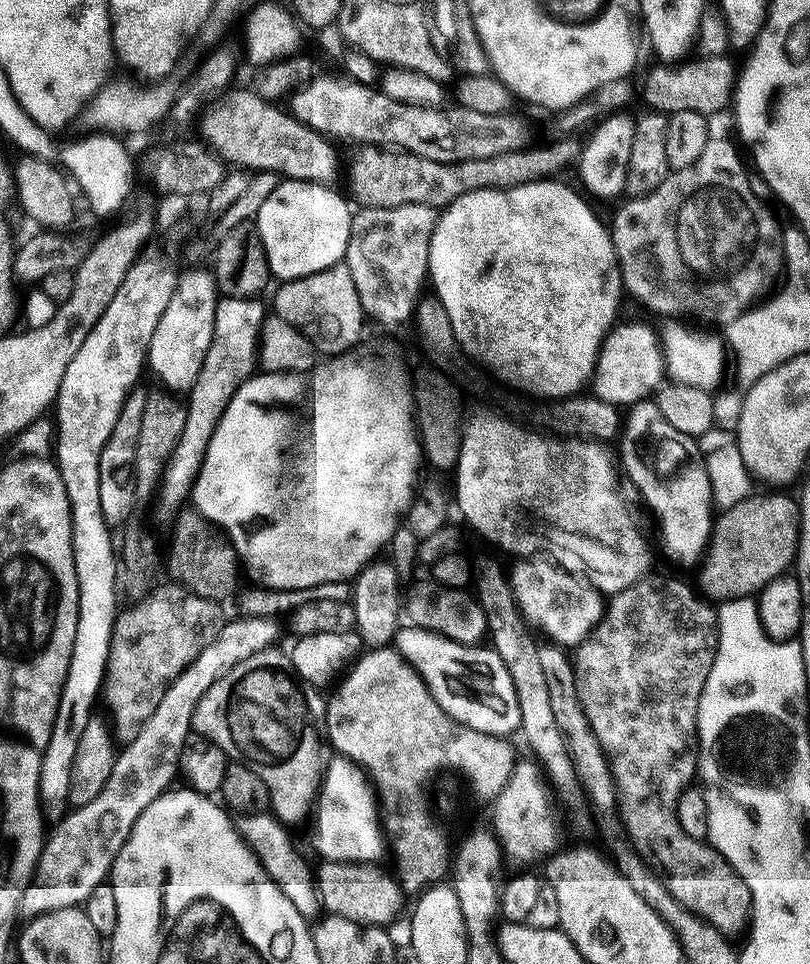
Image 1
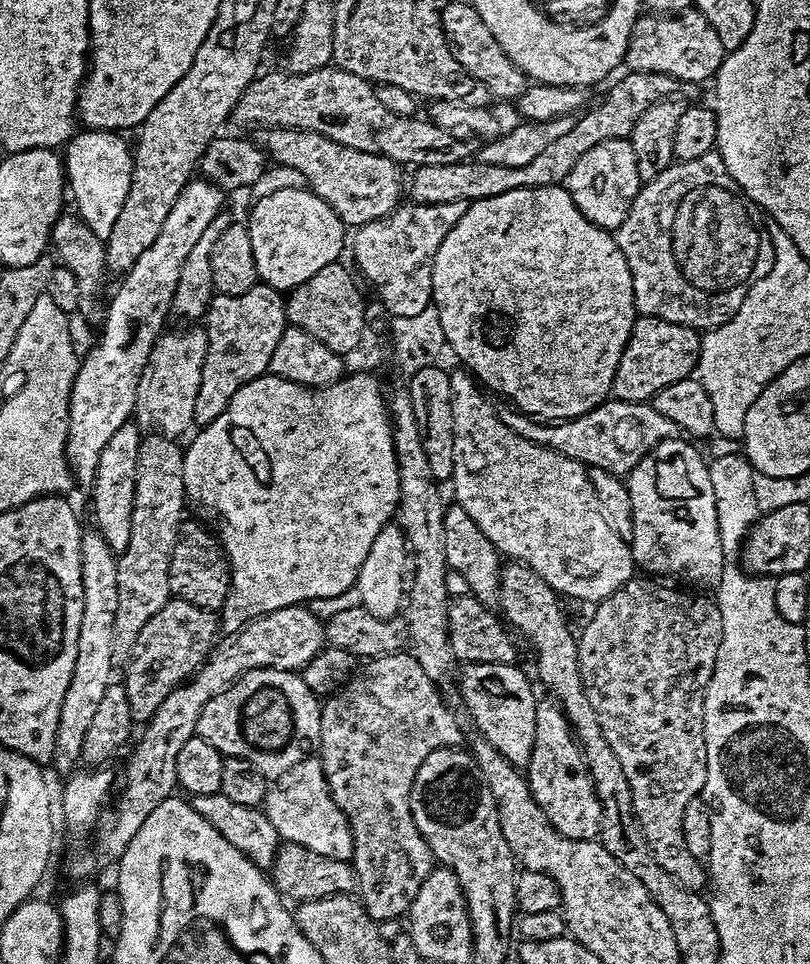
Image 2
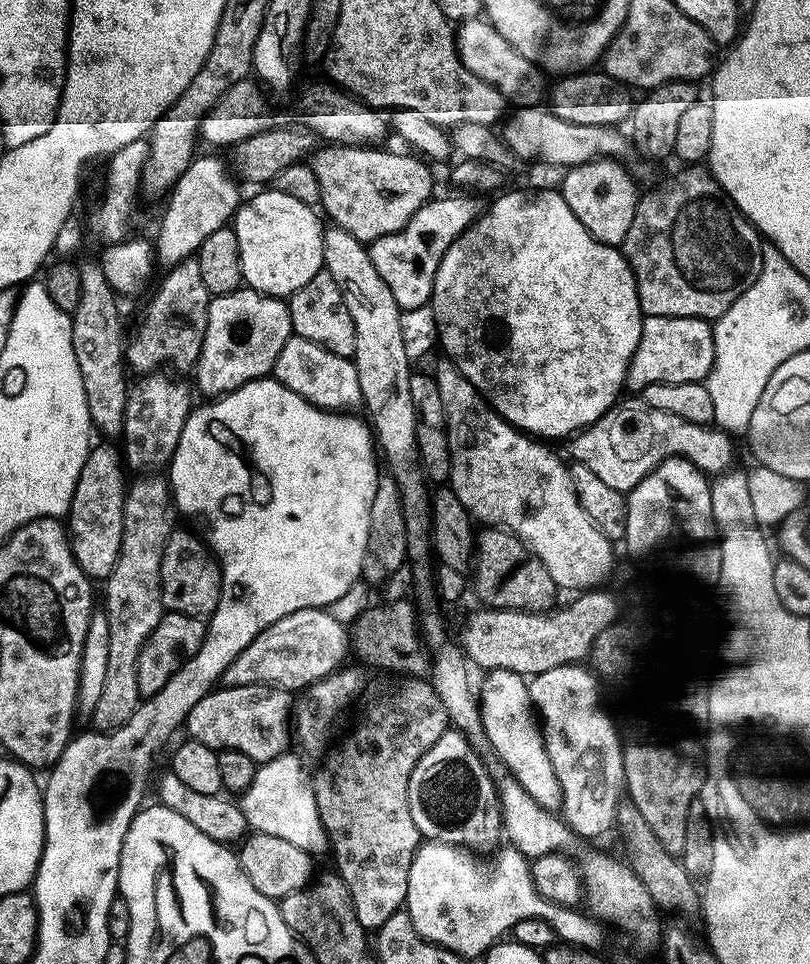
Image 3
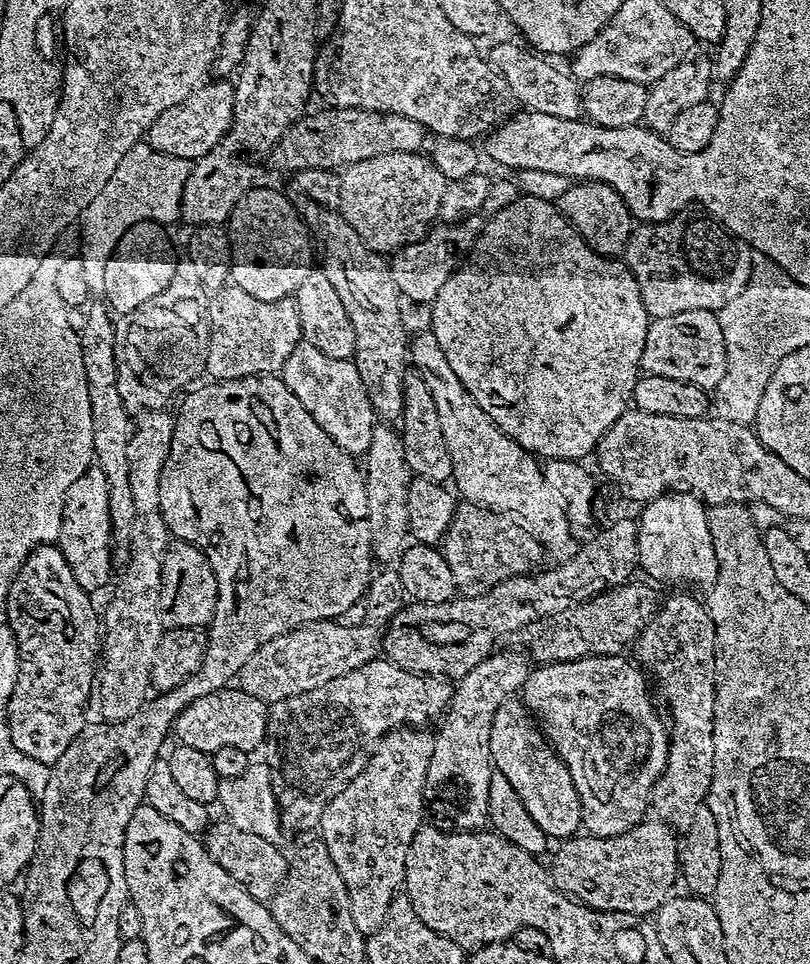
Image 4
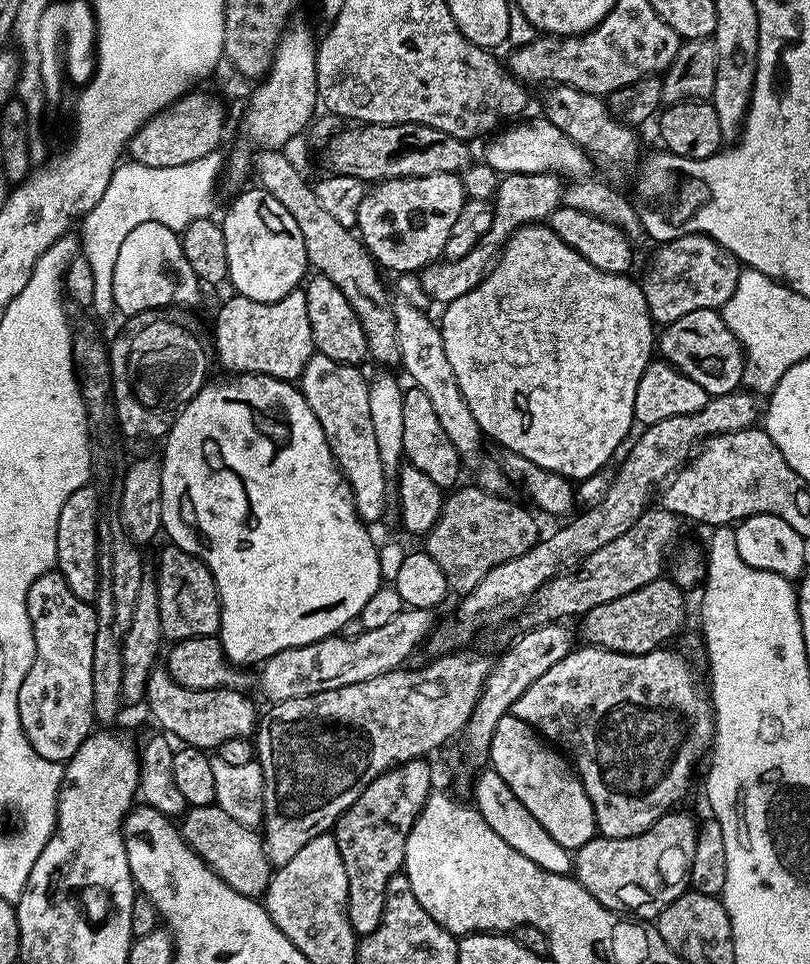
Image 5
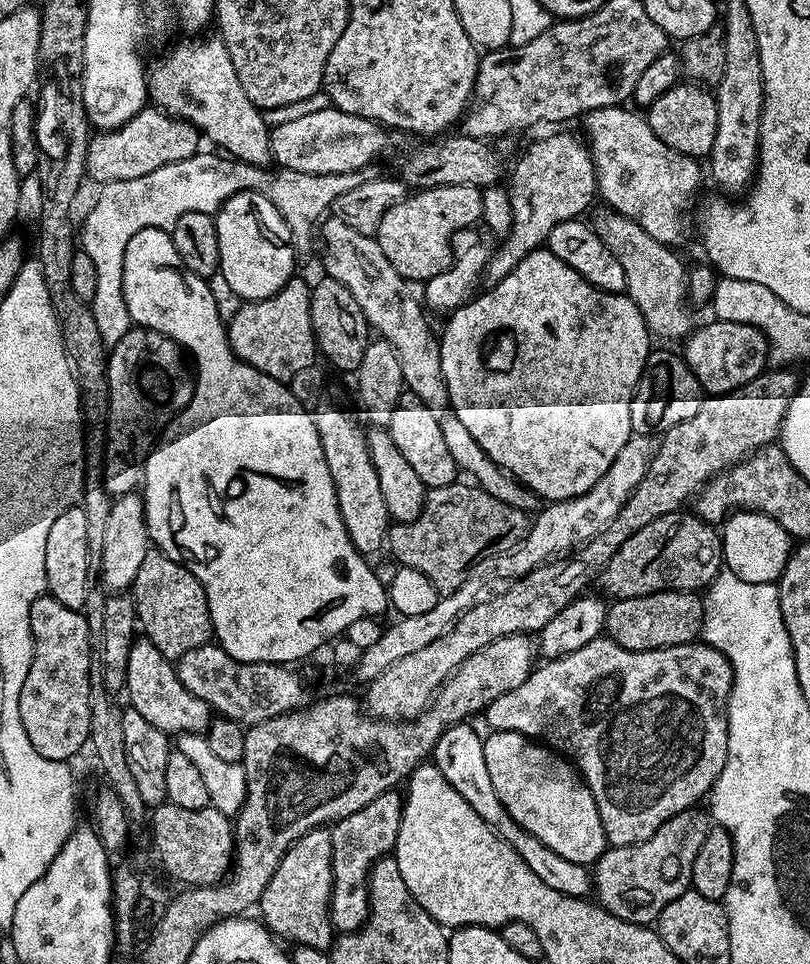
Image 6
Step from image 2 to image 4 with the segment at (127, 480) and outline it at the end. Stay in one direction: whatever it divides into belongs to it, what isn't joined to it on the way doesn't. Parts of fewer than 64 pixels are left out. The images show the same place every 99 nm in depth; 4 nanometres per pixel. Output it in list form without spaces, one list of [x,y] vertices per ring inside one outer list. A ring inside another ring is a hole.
[[[98,466],[87,468],[78,482],[66,490],[62,506],[62,530],[58,547],[70,566],[70,574],[78,581],[78,586],[90,594],[96,594],[113,579],[112,571],[112,523],[110,522],[110,482]]]

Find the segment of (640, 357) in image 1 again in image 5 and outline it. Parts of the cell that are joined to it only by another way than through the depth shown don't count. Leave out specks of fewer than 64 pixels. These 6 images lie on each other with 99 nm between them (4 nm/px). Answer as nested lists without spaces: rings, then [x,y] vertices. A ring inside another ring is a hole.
[[[717,309],[693,310],[691,314],[682,314],[673,324],[663,325],[658,336],[658,352],[669,364],[673,364],[686,378],[694,378],[698,386],[702,386],[708,392],[709,397],[725,396],[737,391],[741,387],[744,378],[744,350],[741,348],[738,338],[726,326],[723,315]]]

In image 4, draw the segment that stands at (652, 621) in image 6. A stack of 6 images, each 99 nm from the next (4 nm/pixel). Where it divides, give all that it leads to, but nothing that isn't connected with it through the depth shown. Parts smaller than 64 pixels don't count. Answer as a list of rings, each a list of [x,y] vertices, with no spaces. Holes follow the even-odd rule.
[[[648,582],[636,583],[619,584],[616,588],[606,590],[578,606],[570,606],[570,610],[550,614],[534,622],[529,628],[525,628],[522,639],[528,643],[527,651],[531,659],[540,664],[557,664],[558,662],[581,660],[587,656],[619,656],[625,651],[623,648],[631,649],[640,636],[640,632],[655,618],[658,611],[658,599],[656,600],[656,592],[652,589],[655,587]]]

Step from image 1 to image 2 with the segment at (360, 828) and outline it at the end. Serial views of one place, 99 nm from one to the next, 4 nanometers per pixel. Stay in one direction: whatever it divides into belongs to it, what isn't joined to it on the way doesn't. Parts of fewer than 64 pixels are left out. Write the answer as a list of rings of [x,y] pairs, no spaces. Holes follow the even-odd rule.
[[[312,758],[305,759],[304,763],[296,765],[294,776],[297,776],[300,781],[289,792],[284,788],[269,787],[262,805],[262,810],[268,815],[270,822],[274,822],[274,828],[278,830],[281,841],[306,846],[306,850],[314,850],[314,854],[326,858],[351,861],[352,827],[348,824],[344,812],[334,802],[332,790],[328,786],[328,781],[324,779],[324,773],[319,763]]]

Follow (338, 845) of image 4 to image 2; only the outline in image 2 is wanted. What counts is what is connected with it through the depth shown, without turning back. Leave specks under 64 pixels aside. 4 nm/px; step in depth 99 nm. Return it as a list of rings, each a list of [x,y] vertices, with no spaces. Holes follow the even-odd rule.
[[[401,650],[391,652],[385,656],[374,656],[367,661],[364,669],[357,671],[339,690],[331,693],[323,701],[320,710],[320,743],[318,745],[318,763],[324,773],[324,779],[328,781],[328,786],[332,790],[332,797],[336,805],[344,812],[348,824],[352,827],[352,871],[356,873],[356,888],[362,897],[362,903],[366,914],[371,920],[381,921],[403,917],[411,909],[414,898],[418,898],[418,890],[422,882],[430,875],[434,867],[434,857],[428,849],[428,843],[422,838],[418,826],[414,826],[414,818],[410,814],[410,790],[414,786],[414,778],[418,774],[418,766],[434,750],[439,748],[455,748],[460,741],[460,724],[456,721],[454,713],[448,709],[446,701],[440,697],[437,685],[418,666],[418,662],[412,657],[411,651]]]

